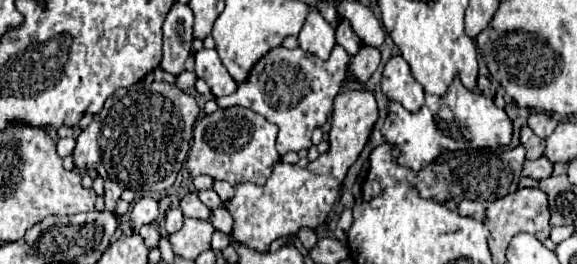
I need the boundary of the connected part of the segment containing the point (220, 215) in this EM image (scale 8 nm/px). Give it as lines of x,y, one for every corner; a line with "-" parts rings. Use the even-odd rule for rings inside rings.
224,208
212,210
212,220
210,222
216,230
224,232
226,236
232,234
232,214
228,214
228,210
224,210

